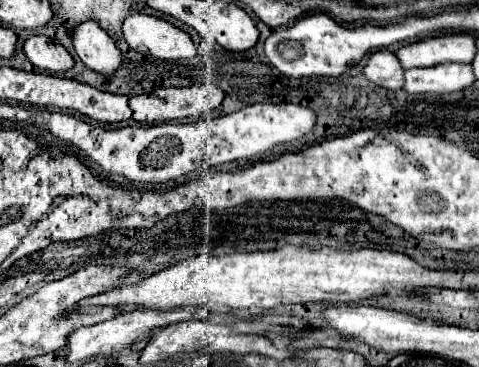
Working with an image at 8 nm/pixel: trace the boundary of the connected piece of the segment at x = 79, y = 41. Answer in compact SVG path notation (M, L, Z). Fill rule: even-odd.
M87 20L73 30L73 48L81 62L91 70L113 74L121 64L119 48L95 20Z

